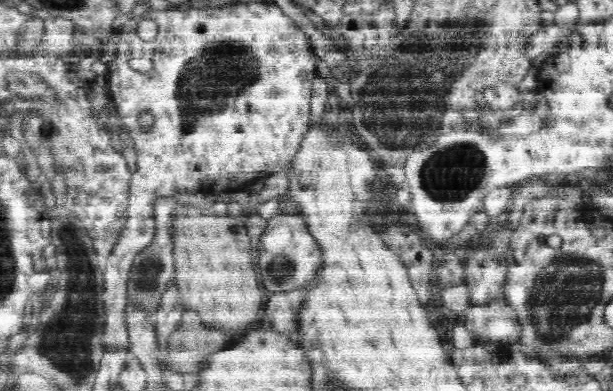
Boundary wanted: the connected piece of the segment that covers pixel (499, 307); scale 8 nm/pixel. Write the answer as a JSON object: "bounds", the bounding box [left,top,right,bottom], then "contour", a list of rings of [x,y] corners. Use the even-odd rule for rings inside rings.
{"bounds":[464,295,524,346],"contour":[[[500,295],[485,304],[471,304],[464,312],[464,324],[475,339],[497,341],[503,346],[518,345],[524,333],[518,314]]]}

